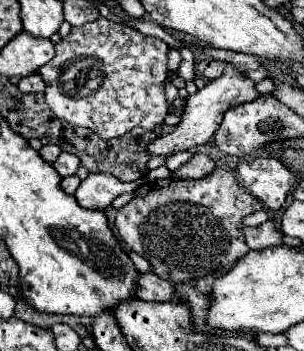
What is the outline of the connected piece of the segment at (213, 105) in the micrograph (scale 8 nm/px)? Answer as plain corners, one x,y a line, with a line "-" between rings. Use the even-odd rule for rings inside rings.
227,65
225,73
213,81
207,83
207,87
199,89
195,95
191,95
187,99
183,117
179,119
179,125
175,125
175,129
159,139
155,139
155,145
151,145
151,155
169,155
169,153
177,153
177,151
189,151
193,147
205,145
213,133
219,129
221,121
223,121
223,113
227,109
231,109
231,105
241,105
247,101
253,101
255,97
259,97
259,93
255,91
255,83
241,77
241,73
237,69
233,69
231,65

